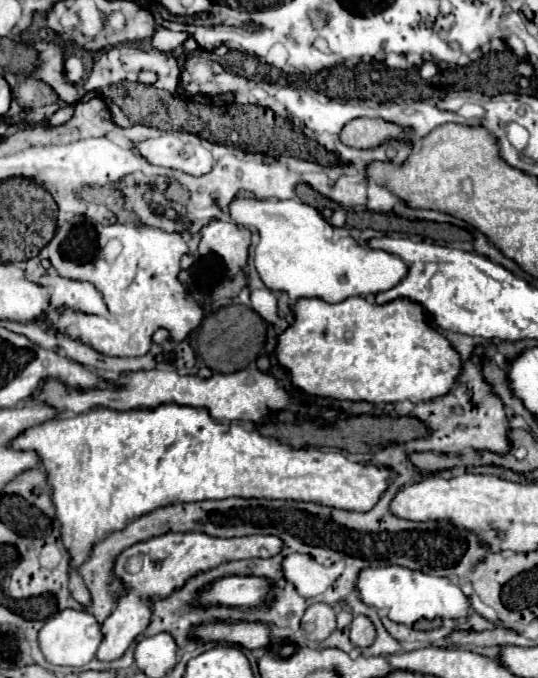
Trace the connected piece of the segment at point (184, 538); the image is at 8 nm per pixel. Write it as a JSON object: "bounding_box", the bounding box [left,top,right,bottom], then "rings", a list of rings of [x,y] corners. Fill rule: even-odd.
{"bounding_box":[96,532,282,662],"rings":[[[200,532],[188,534],[166,534],[160,538],[152,538],[132,548],[124,550],[118,560],[114,574],[124,582],[126,594],[118,598],[114,612],[102,624],[102,644],[96,652],[96,660],[112,662],[124,656],[124,652],[134,644],[134,640],[146,630],[150,624],[150,600],[158,596],[172,594],[178,586],[182,586],[190,576],[210,570],[222,562],[242,560],[242,558],[270,558],[282,550],[282,540],[276,536],[244,536],[244,538],[212,538]],[[138,556],[142,560],[142,568],[136,574],[126,574],[126,562]]]}

